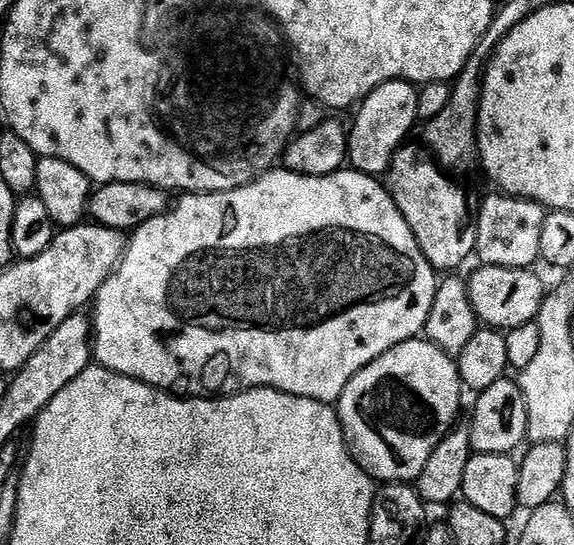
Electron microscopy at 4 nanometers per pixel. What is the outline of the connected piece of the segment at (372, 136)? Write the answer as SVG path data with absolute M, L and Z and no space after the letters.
M391 80L377 88L360 102L357 115L348 130L348 162L361 173L371 176L386 174L396 150L410 136L418 122L418 88L409 81Z

